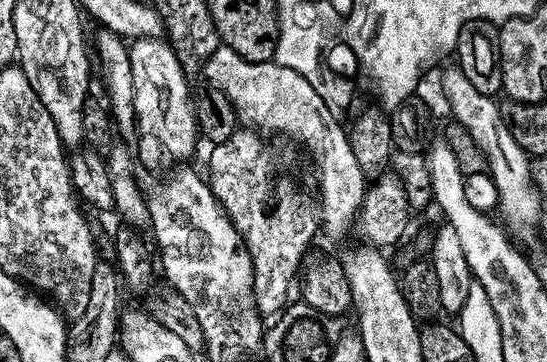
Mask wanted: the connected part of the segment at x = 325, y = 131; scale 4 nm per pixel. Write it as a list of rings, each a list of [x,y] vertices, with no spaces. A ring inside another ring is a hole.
[[[218,47],[203,66],[204,80],[210,85],[217,85],[231,99],[231,103],[237,112],[238,122],[242,126],[252,127],[257,131],[265,129],[278,129],[281,133],[286,133],[293,141],[298,141],[307,152],[313,156],[313,161],[317,164],[317,185],[321,188],[319,193],[319,221],[329,233],[345,233],[357,220],[357,214],[361,207],[361,200],[365,197],[367,188],[366,179],[359,169],[358,160],[355,159],[354,152],[351,151],[349,134],[346,126],[341,126],[337,122],[336,112],[330,108],[323,99],[318,99],[315,87],[299,71],[291,71],[291,67],[278,65],[276,61],[264,61],[255,63],[235,55],[235,51]]]

